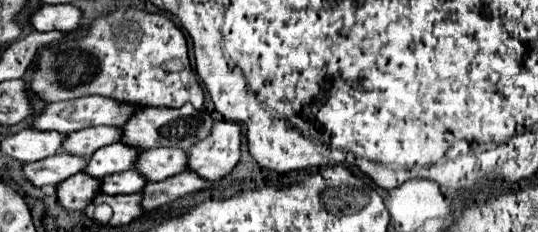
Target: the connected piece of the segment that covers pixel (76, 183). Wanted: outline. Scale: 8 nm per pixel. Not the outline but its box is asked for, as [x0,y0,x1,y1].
[58,172,98,210]

